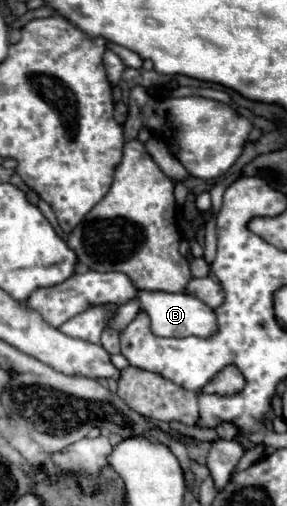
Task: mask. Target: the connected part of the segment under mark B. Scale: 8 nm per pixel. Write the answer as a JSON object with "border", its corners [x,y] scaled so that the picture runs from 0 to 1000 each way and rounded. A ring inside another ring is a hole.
{"border":[[[488,573],[467,593],[411,601],[411,617],[369,636],[369,644],[425,656],[495,617],[523,628],[523,648],[530,648],[530,660],[544,660],[544,664],[697,664],[697,668],[725,668],[753,656],[746,613],[732,605],[704,601],[704,593],[655,585],[655,581],[634,581],[634,577],[599,581],[599,577],[516,577],[516,573]]]}

